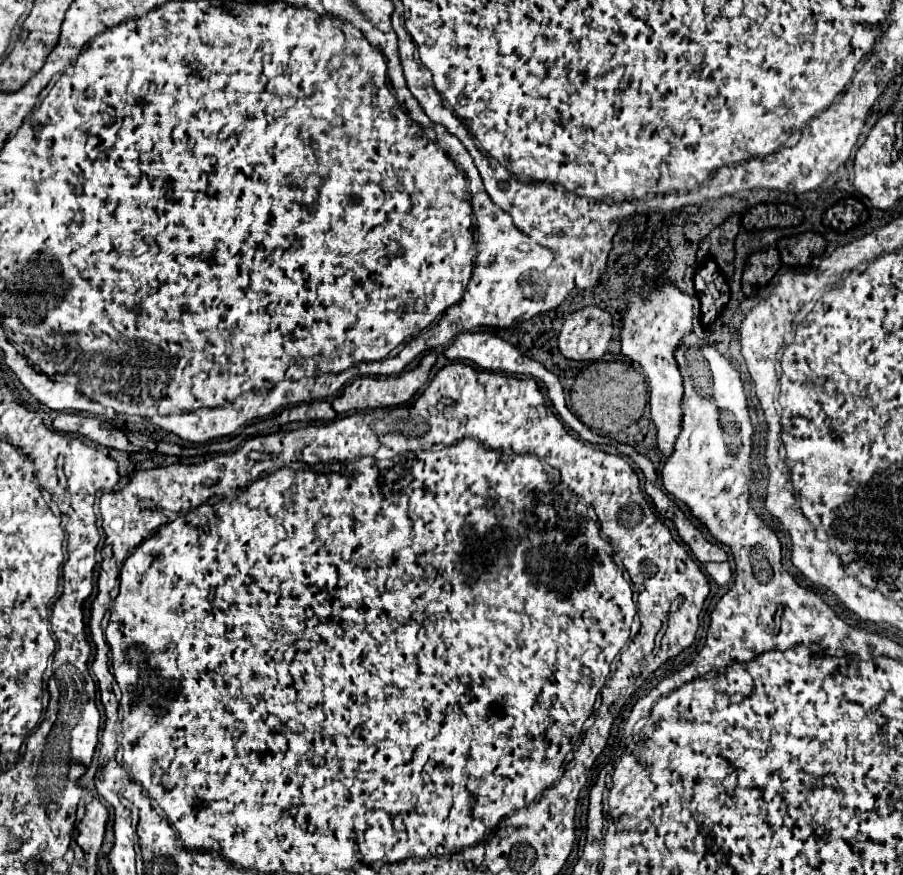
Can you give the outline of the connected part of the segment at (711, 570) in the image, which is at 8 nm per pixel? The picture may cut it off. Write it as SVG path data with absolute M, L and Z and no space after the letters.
M708 563L708 565L704 567L704 571L706 571L706 575L712 577L718 585L726 585L726 583L730 581L730 575L732 575L728 563Z

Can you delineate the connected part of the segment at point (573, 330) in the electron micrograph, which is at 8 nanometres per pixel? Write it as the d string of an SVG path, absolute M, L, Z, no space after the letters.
M584 307L566 317L558 349L572 361L598 361L612 341L612 317L600 307Z

